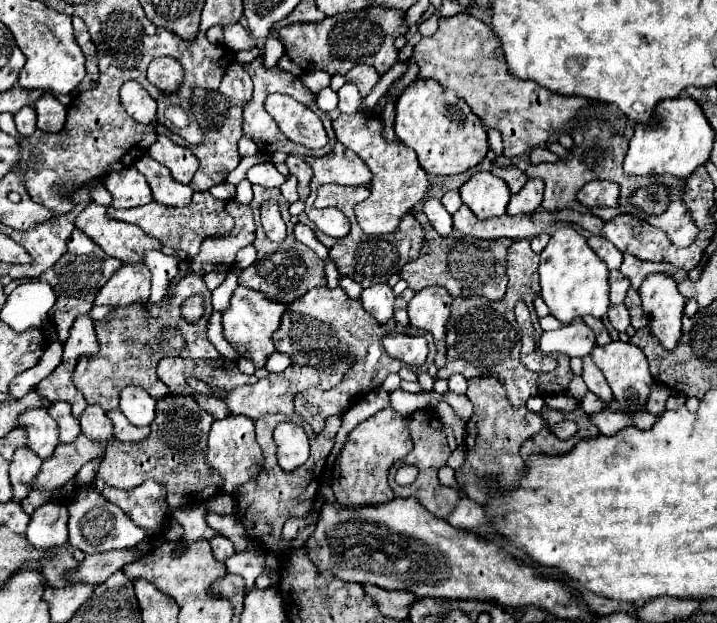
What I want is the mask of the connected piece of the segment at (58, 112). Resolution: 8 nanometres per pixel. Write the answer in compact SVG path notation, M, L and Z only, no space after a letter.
M44 94L36 104L38 128L42 132L60 132L66 122L66 106L62 106L52 94Z

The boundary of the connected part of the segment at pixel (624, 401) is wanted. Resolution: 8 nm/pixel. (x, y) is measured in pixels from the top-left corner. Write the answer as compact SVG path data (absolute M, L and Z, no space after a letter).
M610 342L606 346L594 346L590 352L594 364L604 372L604 378L608 386L612 388L616 408L622 412L638 412L644 408L646 398L650 394L650 384L652 384L652 374L648 370L648 362L644 352L638 346L632 346L628 342Z

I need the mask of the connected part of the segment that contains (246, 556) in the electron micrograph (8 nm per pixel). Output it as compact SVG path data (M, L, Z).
M248 546L244 552L224 560L226 572L240 574L244 578L245 595L252 589L254 580L264 572L264 558L266 558L266 552L260 552L260 548L256 546Z

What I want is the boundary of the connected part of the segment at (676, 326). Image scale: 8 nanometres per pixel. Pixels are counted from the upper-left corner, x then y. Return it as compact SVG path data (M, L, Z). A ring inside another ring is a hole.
M652 274L646 276L638 288L642 298L642 310L650 316L648 328L664 344L664 348L676 348L682 334L682 312L686 298L680 296L676 280L672 274Z

